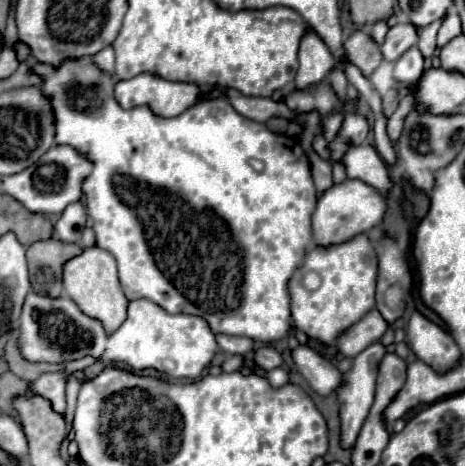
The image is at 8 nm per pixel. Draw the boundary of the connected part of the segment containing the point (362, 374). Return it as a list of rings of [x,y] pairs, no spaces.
[[[381,341],[371,343],[353,359],[351,371],[343,375],[345,385],[341,385],[341,389],[337,389],[337,395],[341,401],[341,443],[343,443],[343,447],[353,447],[353,443],[355,443],[355,439],[357,439],[357,435],[369,415],[369,409],[373,405],[373,397],[375,397],[377,369],[379,369],[383,355],[385,355],[385,347],[381,345]]]

